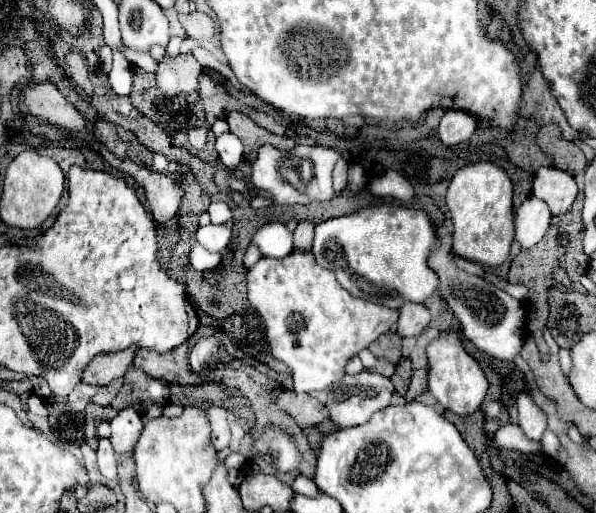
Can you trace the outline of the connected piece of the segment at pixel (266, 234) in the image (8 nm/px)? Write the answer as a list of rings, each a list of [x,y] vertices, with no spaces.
[[[268,222],[260,226],[252,234],[250,244],[258,246],[262,256],[268,258],[284,258],[294,250],[292,232],[288,232],[288,228],[282,222]]]

